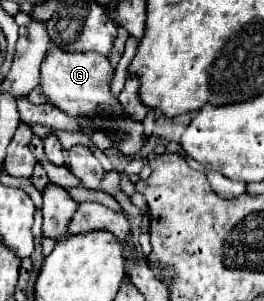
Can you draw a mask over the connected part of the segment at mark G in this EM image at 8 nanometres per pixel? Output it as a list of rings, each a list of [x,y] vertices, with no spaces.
[[[52,47],[46,53],[46,59],[42,61],[40,87],[44,95],[50,99],[50,103],[70,117],[78,117],[98,125],[98,131],[106,133],[122,155],[134,157],[148,143],[148,137],[142,133],[142,121],[130,119],[124,111],[118,113],[118,97],[110,91],[112,81],[114,81],[114,67],[102,55],[66,53]]]

